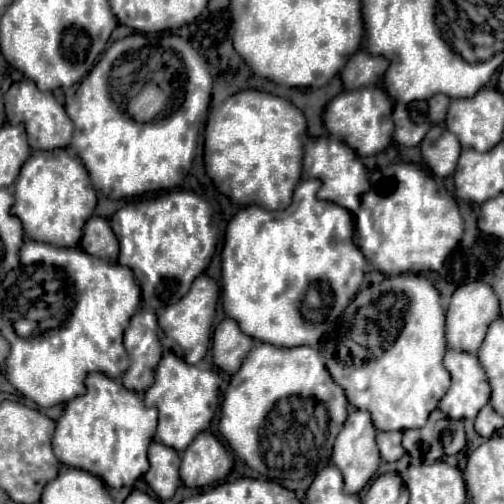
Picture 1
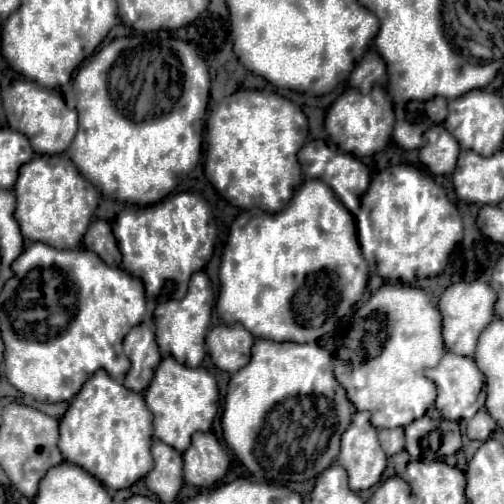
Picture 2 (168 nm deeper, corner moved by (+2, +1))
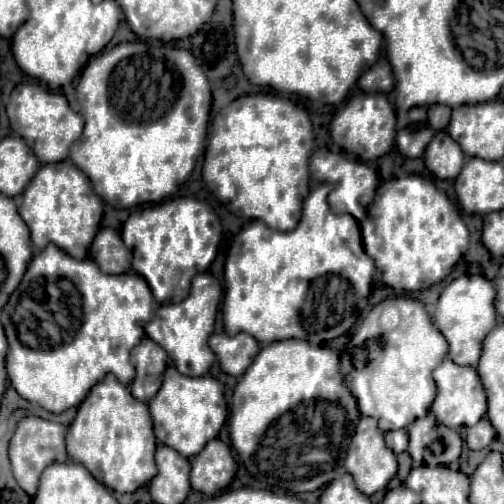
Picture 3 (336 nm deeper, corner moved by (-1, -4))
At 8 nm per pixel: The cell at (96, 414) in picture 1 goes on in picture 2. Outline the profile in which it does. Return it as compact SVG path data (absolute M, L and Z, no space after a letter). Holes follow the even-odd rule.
M98 369L80 389L80 393L72 399L66 415L60 419L60 451L66 461L80 465L88 473L92 473L98 481L102 481L110 489L126 489L142 479L154 465L150 445L152 445L152 413L144 403L144 397L136 391L114 381L104 369Z

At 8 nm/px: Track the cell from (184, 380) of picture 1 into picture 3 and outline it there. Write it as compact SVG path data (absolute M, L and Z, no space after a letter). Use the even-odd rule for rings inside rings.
M169 366L165 370L163 384L155 398L149 400L149 412L153 418L155 436L161 444L179 450L185 458L199 454L203 446L213 440L227 420L227 404L223 386L209 375L187 378Z

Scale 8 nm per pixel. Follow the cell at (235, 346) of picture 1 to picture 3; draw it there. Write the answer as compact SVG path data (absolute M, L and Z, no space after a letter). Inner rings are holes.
M245 332L235 336L211 334L209 346L211 350L215 350L221 370L231 376L241 376L259 352L259 342Z

